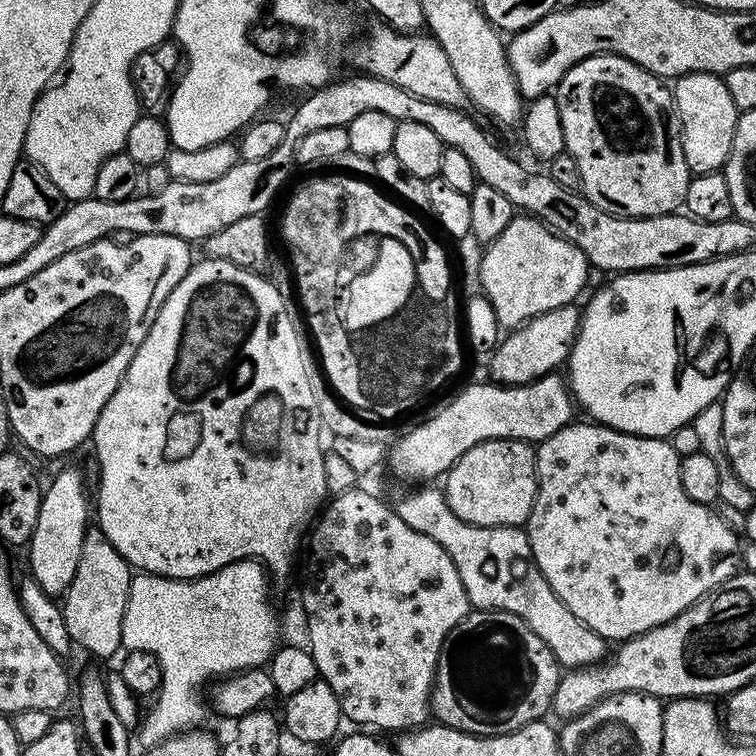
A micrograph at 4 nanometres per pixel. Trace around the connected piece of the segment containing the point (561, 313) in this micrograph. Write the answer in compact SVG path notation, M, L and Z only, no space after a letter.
M575 303L567 304L511 329L491 353L491 379L497 384L528 384L531 380L553 375L559 369L556 367L567 361L576 341L582 315L581 309L576 307Z

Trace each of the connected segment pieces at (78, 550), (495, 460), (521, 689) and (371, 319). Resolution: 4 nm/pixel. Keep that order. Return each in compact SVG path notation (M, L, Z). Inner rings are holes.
M79 467L64 468L49 484L47 481L40 497L38 526L34 526L32 539L26 545L28 564L32 567L31 579L53 598L63 597L74 580L82 555L83 538L94 516L94 504L84 486L86 479Z
M487 440L476 444L443 477L442 491L450 510L464 524L479 528L527 525L536 501L536 448L527 440Z
M472 610L448 636L436 680L432 684L431 715L439 723L469 732L471 736L501 736L510 734L530 722L541 719L552 706L562 675L560 663L550 654L550 646L518 618L518 614L495 610Z
M391 238L381 239L380 249L372 260L372 265L365 272L360 272L348 284L346 299L350 330L361 329L362 326L380 324L382 318L388 318L410 298L416 288L416 271L410 258L410 250L402 246L402 242Z

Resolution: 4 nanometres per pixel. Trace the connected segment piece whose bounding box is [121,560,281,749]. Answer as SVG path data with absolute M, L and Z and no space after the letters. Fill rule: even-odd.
M239 560L197 580L133 575L125 617L122 618L121 642L127 651L146 650L154 654L154 658L158 658L158 666L162 666L160 691L155 693L151 701L152 709L143 713L138 725L140 740L145 749L205 723L206 700L200 697L199 692L204 683L207 685L217 678L231 676L233 672L245 672L248 668L267 665L272 659L272 653L278 647L281 625L278 623L278 612L276 614L268 601L268 580L269 573L259 560Z

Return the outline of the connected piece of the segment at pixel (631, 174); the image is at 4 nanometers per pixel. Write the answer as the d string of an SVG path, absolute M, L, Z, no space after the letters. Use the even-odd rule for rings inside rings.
M591 56L575 64L554 89L566 151L578 162L580 188L594 206L615 216L670 216L683 205L690 173L682 154L674 92L663 79L621 56Z

